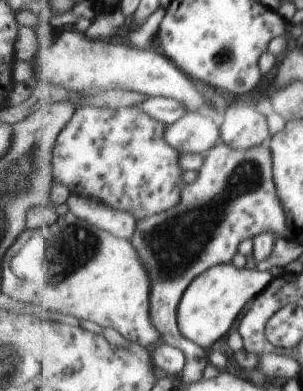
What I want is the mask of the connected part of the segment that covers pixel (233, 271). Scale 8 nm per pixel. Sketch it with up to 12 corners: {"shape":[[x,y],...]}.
{"shape":[[218,265],[182,299],[183,335],[211,351],[271,271]]}

